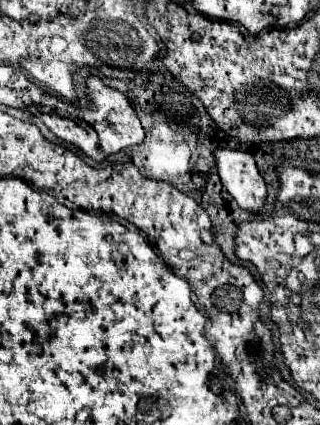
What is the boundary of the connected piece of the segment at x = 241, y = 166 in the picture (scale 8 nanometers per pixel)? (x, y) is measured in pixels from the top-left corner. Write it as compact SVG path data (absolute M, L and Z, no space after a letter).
M216 149L216 167L222 185L242 209L258 213L266 199L266 183L256 169L254 157L244 151Z

